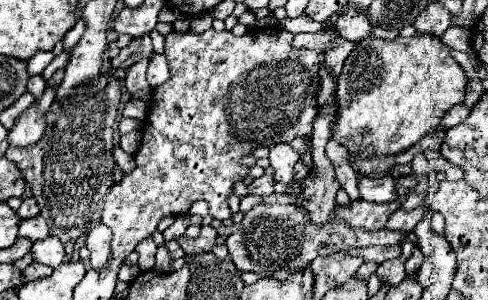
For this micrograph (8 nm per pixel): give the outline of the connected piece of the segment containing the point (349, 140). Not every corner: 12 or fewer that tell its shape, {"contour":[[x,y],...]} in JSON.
{"contour":[[433,34],[365,38],[337,80],[335,140],[397,154],[465,100]]}

